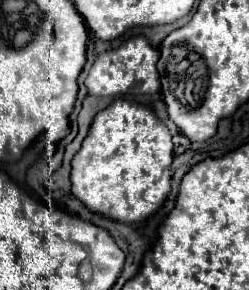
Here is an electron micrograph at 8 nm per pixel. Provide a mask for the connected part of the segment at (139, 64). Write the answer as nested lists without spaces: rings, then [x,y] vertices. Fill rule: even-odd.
[[[132,37],[118,49],[110,49],[102,55],[98,55],[96,63],[92,65],[88,77],[86,77],[86,87],[90,95],[96,97],[108,97],[108,95],[122,95],[128,93],[136,83],[144,83],[146,93],[156,93],[160,89],[160,79],[158,79],[158,49],[152,47],[144,37]]]

